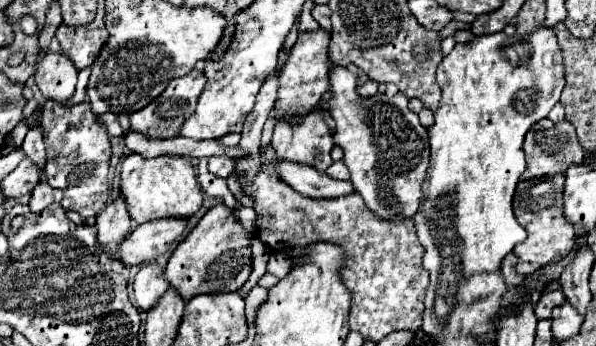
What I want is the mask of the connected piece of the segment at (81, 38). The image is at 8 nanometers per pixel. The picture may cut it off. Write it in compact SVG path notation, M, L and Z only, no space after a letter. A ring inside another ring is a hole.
M104 17L94 19L90 27L86 29L74 29L74 27L58 27L56 37L62 45L62 53L72 59L76 69L84 69L94 63L98 57L102 45L108 39L108 31L104 27ZM102 21L102 27L100 27Z

